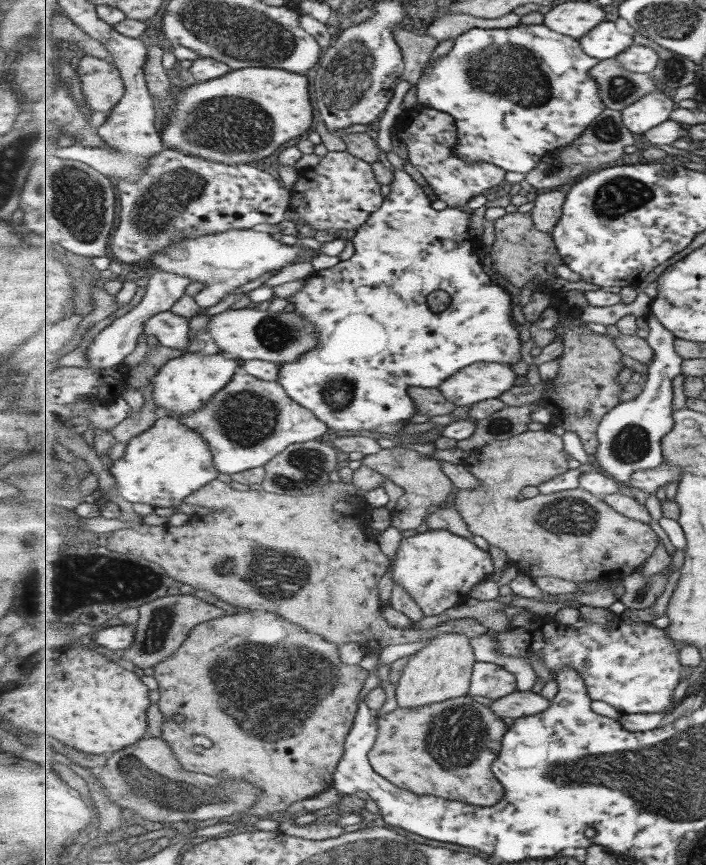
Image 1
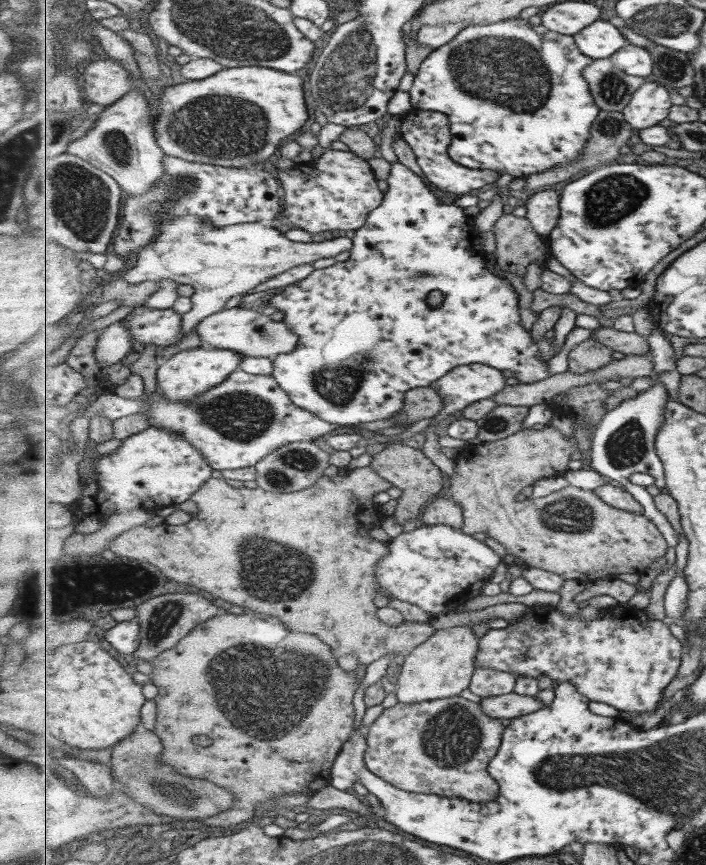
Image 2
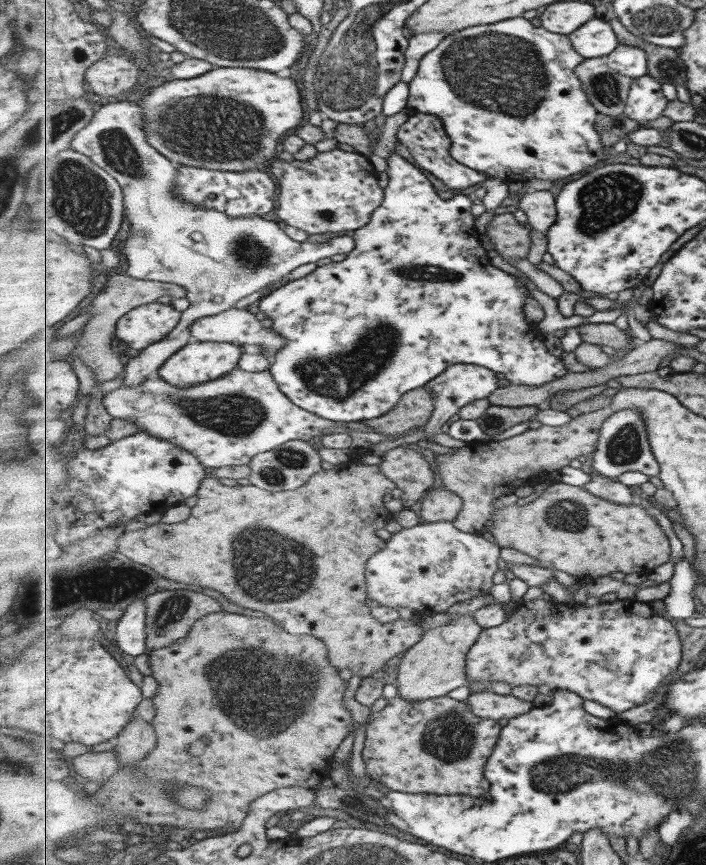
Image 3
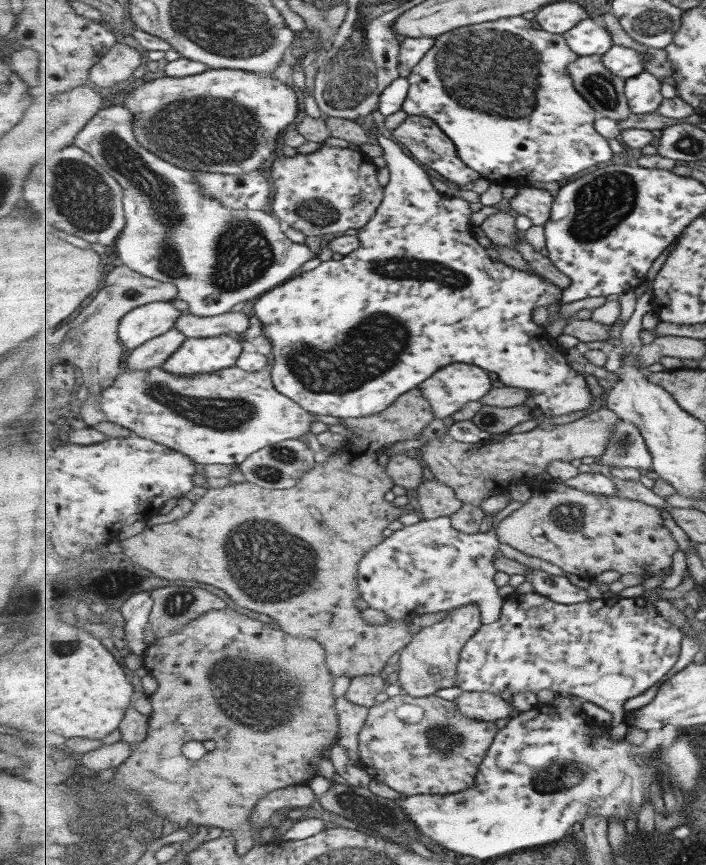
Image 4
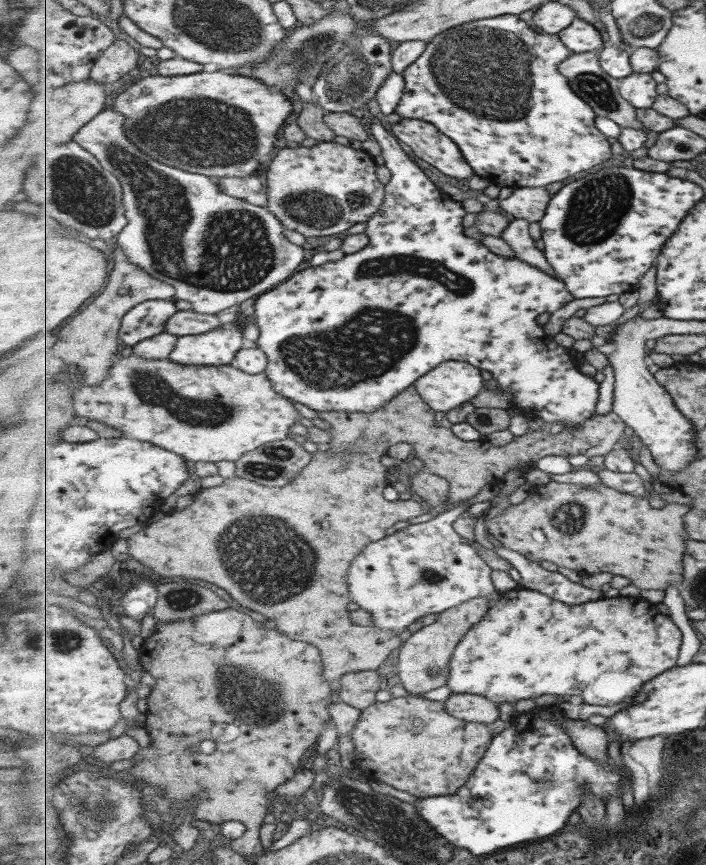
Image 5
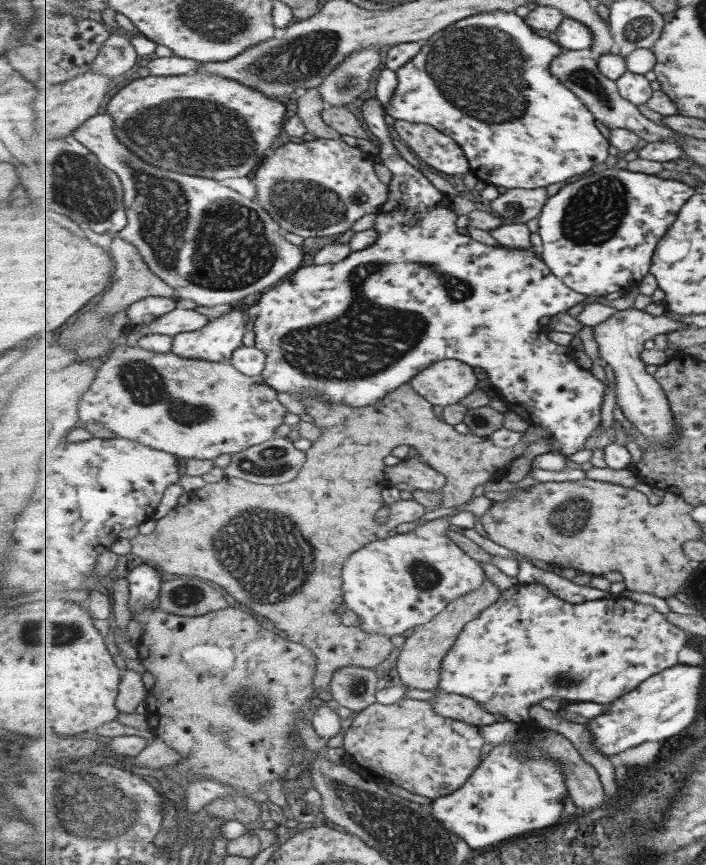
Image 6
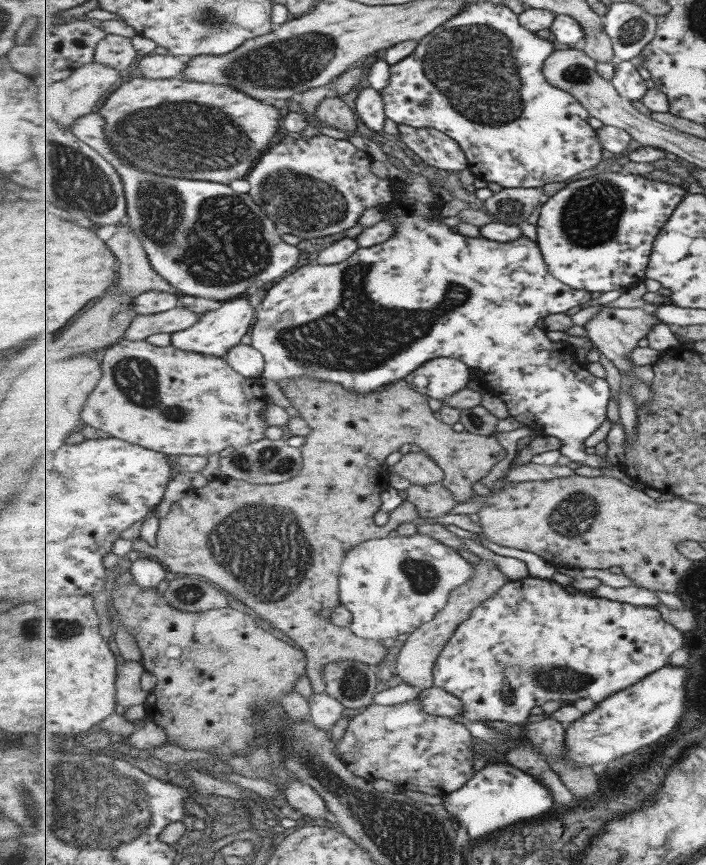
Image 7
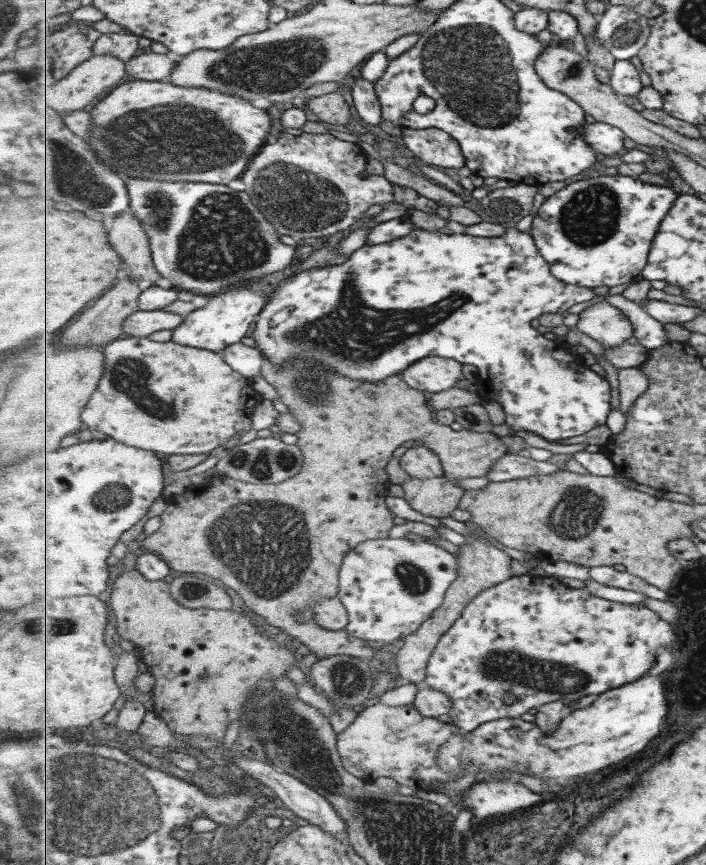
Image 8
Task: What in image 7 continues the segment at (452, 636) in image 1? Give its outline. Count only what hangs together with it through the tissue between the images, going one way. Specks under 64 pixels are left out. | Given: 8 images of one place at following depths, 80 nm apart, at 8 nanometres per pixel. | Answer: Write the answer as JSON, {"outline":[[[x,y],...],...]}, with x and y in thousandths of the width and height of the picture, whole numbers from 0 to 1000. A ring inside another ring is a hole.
{"outline":[[[678,647],[673,654],[671,669],[661,672],[659,676],[642,681],[630,703],[610,719],[598,721],[588,731],[579,733],[568,747],[561,772],[564,779],[571,783],[574,790],[592,794],[593,798],[615,793],[615,770],[627,748],[639,740],[640,733],[649,724],[659,719],[676,701],[700,690],[707,681],[717,676],[718,665],[704,657],[698,647]]]}

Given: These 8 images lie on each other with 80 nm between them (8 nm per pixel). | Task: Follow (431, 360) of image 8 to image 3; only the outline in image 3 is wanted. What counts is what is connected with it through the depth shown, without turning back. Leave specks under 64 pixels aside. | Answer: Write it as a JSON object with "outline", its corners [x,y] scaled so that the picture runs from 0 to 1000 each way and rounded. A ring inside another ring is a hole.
{"outline":[[[650,421],[639,422],[601,447],[605,453],[610,454],[616,466],[616,474],[612,479],[612,483],[601,495],[602,509],[618,512],[613,510],[613,505],[616,502],[625,499],[633,486],[636,486],[639,481],[644,481],[644,479],[650,480],[652,474],[657,469],[666,468],[673,464],[683,464],[687,460],[691,461],[695,455],[707,449],[707,439],[704,439],[703,430],[687,423]]]}

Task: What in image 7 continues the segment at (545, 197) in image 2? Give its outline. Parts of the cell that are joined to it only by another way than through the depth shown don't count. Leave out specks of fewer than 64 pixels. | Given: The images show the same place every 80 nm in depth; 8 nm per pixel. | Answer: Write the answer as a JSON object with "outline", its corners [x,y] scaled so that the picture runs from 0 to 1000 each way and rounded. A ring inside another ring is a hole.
{"outline":[[[715,217],[690,230],[687,244],[693,246],[701,258],[728,261],[745,257],[755,247],[755,243],[763,238],[763,234],[772,232],[769,217]]]}

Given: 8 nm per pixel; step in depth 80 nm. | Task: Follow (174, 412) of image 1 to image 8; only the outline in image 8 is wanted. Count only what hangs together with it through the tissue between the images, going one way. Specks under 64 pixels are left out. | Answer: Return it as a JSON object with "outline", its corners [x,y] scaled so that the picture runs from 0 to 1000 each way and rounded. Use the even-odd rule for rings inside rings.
{"outline":[[[356,328],[322,334],[314,339],[296,343],[289,355],[275,358],[269,364],[263,364],[263,371],[258,372],[251,380],[245,382],[242,393],[279,402],[300,405],[313,408],[322,400],[341,395],[356,375],[364,372],[373,357],[384,347],[373,338],[361,338]]]}

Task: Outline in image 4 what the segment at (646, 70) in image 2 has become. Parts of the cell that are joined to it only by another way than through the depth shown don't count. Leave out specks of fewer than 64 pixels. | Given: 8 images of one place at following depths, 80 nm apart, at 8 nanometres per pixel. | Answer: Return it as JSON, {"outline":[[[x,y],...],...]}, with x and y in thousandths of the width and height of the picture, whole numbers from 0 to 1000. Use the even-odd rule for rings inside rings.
{"outline":[[[868,52],[853,65],[853,71],[868,86],[887,92],[905,88],[915,81],[908,59],[885,53]]]}

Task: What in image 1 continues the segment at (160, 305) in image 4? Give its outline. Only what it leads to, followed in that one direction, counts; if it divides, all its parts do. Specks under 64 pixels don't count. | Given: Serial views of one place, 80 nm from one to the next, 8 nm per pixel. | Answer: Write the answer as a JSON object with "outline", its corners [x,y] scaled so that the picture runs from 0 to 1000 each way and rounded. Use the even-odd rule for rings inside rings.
{"outline":[[[231,360],[218,363],[204,372],[204,386],[221,388],[231,400],[239,402],[265,403],[265,408],[273,408],[269,402],[271,372],[265,366],[248,363],[245,360]]]}

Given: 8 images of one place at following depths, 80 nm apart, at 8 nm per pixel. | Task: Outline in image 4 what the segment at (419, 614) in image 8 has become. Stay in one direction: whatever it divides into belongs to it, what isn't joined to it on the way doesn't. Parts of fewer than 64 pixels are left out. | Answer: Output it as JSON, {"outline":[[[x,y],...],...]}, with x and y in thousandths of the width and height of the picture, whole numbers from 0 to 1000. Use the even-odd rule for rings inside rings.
{"outline":[[[640,597],[619,600],[596,600],[592,605],[574,607],[568,613],[550,618],[540,630],[530,631],[514,645],[507,661],[507,682],[513,694],[531,705],[550,710],[552,717],[574,717],[582,710],[610,710],[610,708],[640,706],[673,696],[681,703],[681,721],[704,719],[711,712],[715,692],[707,687],[701,675],[701,640],[707,636],[708,624],[703,615],[659,617],[647,613]]]}

